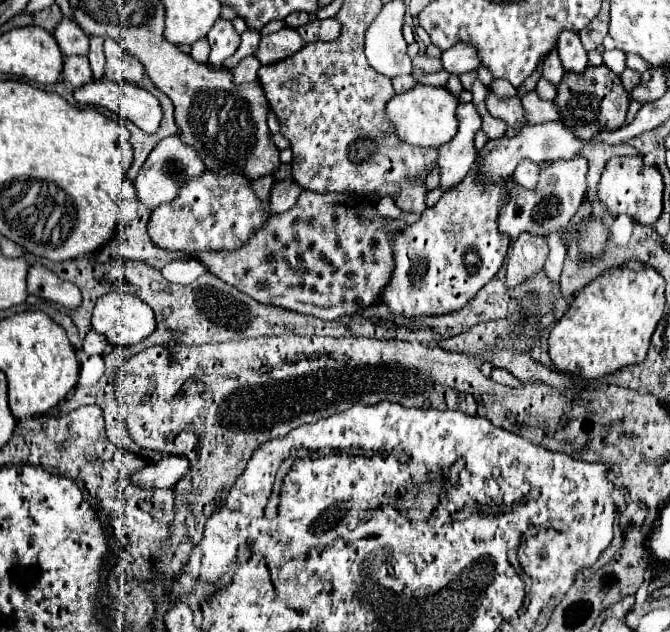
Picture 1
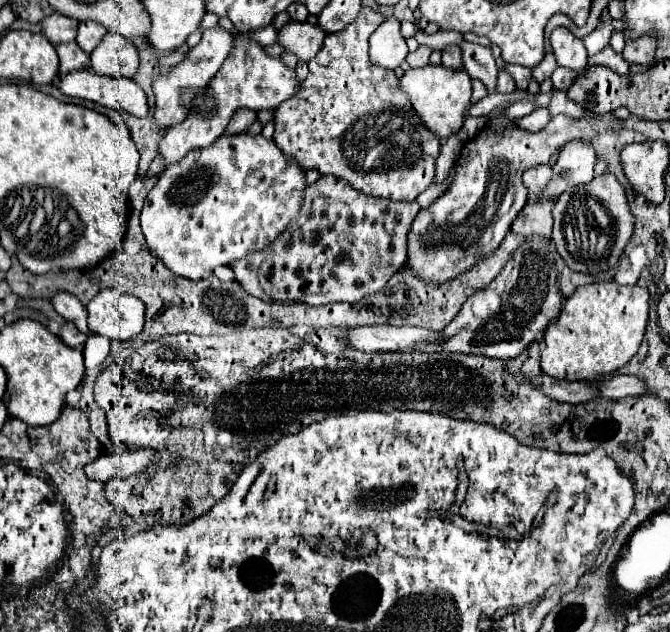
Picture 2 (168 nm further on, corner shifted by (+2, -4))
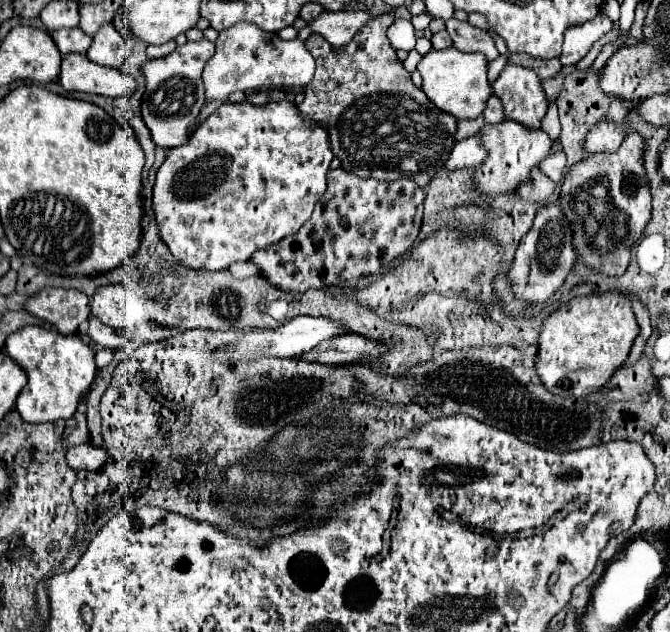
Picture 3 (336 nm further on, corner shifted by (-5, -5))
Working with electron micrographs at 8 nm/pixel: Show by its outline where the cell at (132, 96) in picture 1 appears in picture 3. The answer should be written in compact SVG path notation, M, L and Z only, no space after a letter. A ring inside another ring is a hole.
M78 53L64 55L60 85L66 91L92 93L112 99L132 97L136 93L136 81L132 77L128 77L118 69L102 67L90 61L86 55L78 55Z

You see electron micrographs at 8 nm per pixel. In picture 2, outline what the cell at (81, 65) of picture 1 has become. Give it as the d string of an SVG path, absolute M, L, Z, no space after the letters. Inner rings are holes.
M77 42L57 44L55 48L57 48L57 54L59 54L59 74L67 74L73 68L89 66L89 56L79 48Z

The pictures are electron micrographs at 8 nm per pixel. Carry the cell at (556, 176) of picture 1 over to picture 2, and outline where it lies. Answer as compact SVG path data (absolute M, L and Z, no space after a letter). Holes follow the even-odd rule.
M571 140L567 142L553 166L551 184L539 194L539 198L555 198L563 192L573 192L575 186L587 184L593 178L597 154L591 142Z

